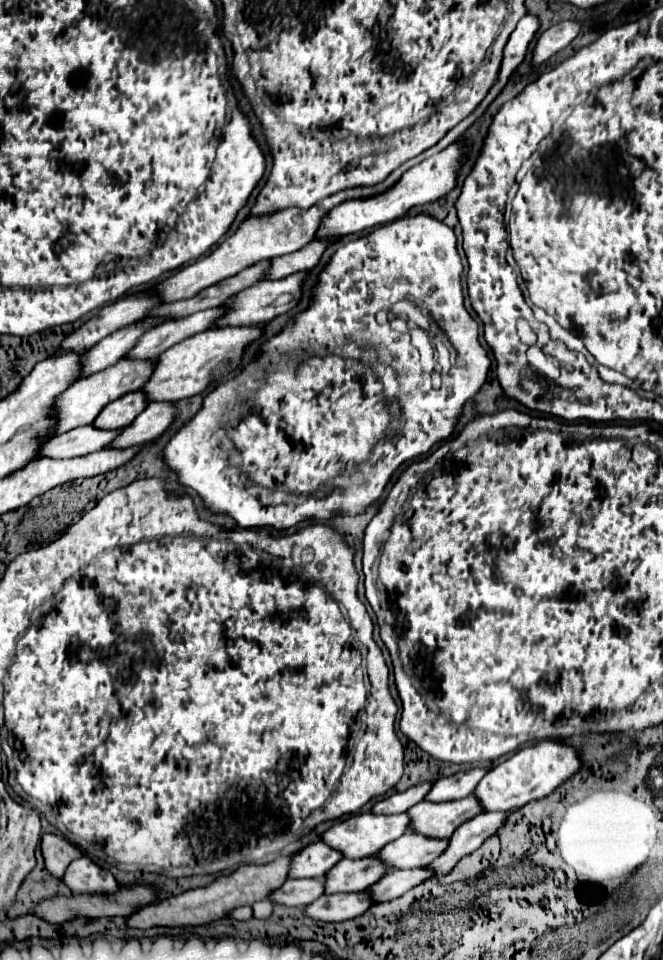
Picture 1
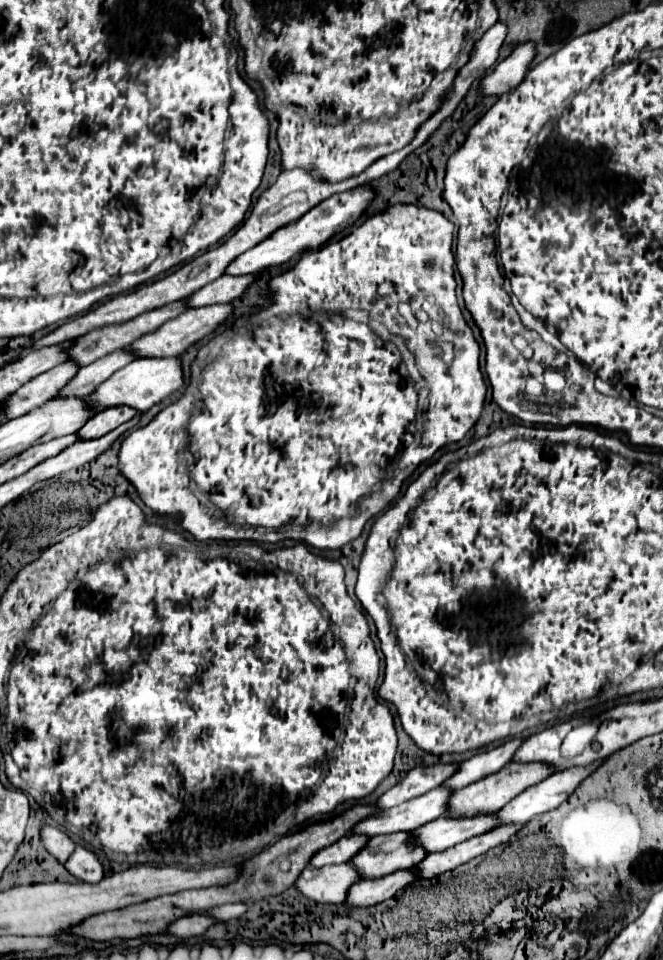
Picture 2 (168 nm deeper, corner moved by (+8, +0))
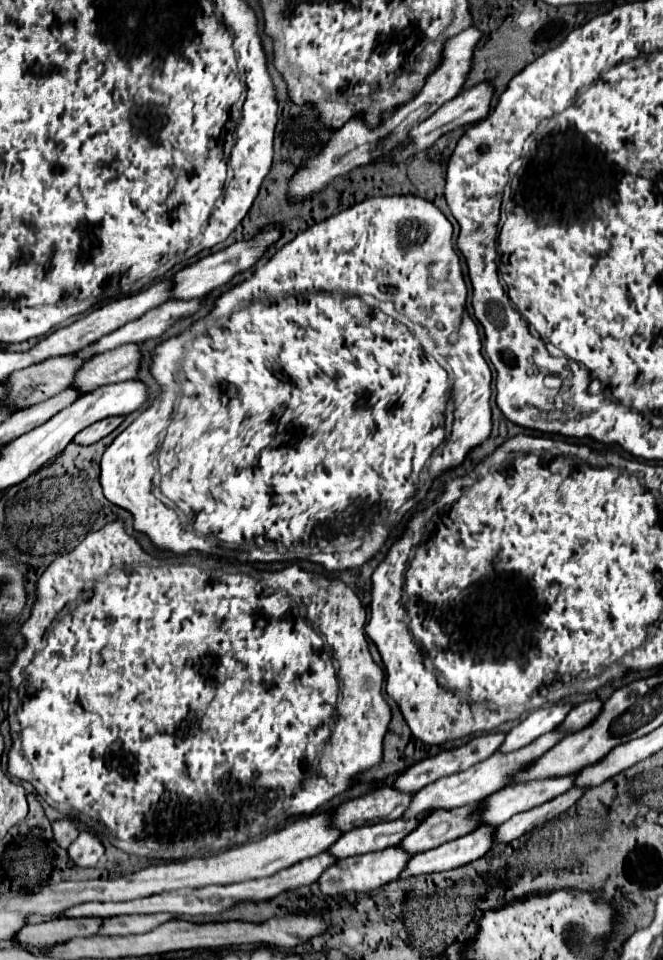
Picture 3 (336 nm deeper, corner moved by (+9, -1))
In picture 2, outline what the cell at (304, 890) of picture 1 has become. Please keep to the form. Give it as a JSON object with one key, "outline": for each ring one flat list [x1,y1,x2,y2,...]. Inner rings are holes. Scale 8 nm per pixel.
{"outline":[[350,862,324,868,306,866,296,880,296,888,316,902,340,904,346,900,350,886,360,878,362,876,358,876,356,866]]}

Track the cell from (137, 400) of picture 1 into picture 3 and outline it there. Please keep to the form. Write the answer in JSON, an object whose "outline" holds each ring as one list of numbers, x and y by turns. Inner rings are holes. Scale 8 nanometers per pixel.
{"outline":[[107,417,107,419,101,419,101,421,89,425,87,429,79,431,73,441,75,441,77,445,93,445,93,443,97,443,99,439,107,437,111,431,115,431,123,421,125,421,125,417]]}

